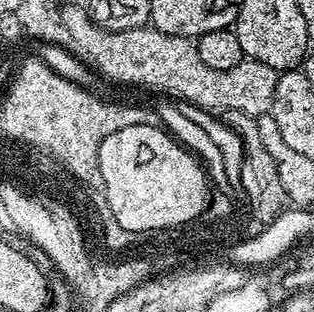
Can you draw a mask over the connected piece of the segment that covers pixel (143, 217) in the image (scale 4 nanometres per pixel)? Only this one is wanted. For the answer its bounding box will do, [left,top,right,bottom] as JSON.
[100,126,210,232]

